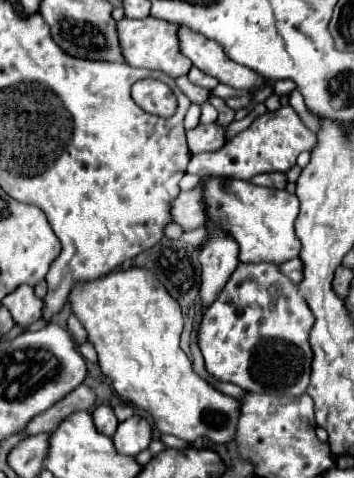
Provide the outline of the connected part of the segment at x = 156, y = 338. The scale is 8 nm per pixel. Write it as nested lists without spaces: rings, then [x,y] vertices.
[[[129,268],[111,272],[93,282],[81,282],[73,286],[69,300],[73,314],[79,318],[79,322],[89,334],[89,342],[97,350],[101,372],[111,378],[113,388],[121,398],[129,400],[131,404],[153,416],[155,426],[161,434],[173,434],[185,442],[207,438],[213,444],[229,444],[237,438],[241,402],[219,392],[207,380],[193,372],[191,360],[179,348],[179,336],[183,330],[181,308],[153,272],[145,268]]]

